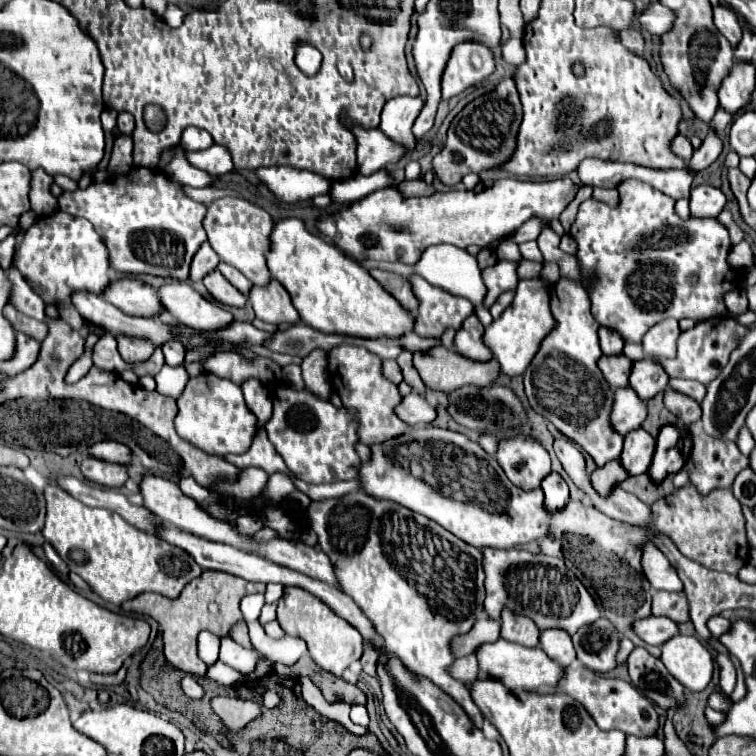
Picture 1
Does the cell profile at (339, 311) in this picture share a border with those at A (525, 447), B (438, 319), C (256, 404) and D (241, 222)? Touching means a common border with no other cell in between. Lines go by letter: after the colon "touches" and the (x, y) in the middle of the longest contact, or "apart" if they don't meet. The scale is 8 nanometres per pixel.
A: apart
B: touches (414, 320)
C: apart
D: touches (270, 251)

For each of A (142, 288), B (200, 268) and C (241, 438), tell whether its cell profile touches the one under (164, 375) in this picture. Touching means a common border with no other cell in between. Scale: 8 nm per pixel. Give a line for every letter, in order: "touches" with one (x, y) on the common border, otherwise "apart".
A: apart
B: apart
C: touches (183, 388)

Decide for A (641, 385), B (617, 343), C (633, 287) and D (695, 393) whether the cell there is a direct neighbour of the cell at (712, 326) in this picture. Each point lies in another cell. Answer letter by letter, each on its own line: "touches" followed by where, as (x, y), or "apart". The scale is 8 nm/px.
A: touches (660, 367)
B: apart
C: touches (710, 317)
D: touches (689, 379)

